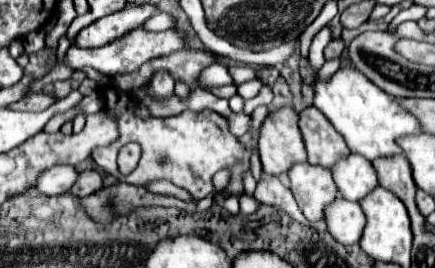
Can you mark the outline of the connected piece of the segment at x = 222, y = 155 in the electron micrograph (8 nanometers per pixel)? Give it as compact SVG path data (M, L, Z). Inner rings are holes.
M110 85L108 89L102 89L102 97L106 103L108 111L118 113L118 127L120 127L120 139L114 145L108 147L98 147L92 153L92 159L110 175L114 175L118 181L126 181L136 187L144 187L150 181L156 179L166 179L182 189L186 189L194 199L204 199L214 191L212 177L228 169L230 171L230 183L226 185L224 193L230 195L242 195L244 193L244 183L242 177L246 171L250 171L250 157L252 157L252 147L242 145L240 139L230 133L228 129L228 119L214 111L184 111L180 115L172 115L166 119L148 119L142 121L134 115L136 101L130 101L130 95L116 89ZM136 141L142 145L142 159L138 167L130 175L122 175L116 163L120 143L130 143Z

